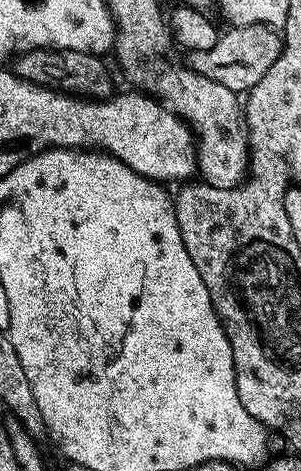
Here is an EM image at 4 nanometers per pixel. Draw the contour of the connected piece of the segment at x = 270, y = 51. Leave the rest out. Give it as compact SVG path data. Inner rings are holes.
M266 24L230 26L225 30L227 32L223 31L219 35L216 46L212 46L212 50L200 50L199 52L189 53L189 67L193 68L195 72L199 72L202 76L207 76L216 82L220 82L223 86L228 86L228 90L239 94L249 93L250 88L256 86L256 82L260 82L260 78L264 78L264 74L268 74L269 68L272 67L272 62L276 62L276 58L280 58L283 37Z

